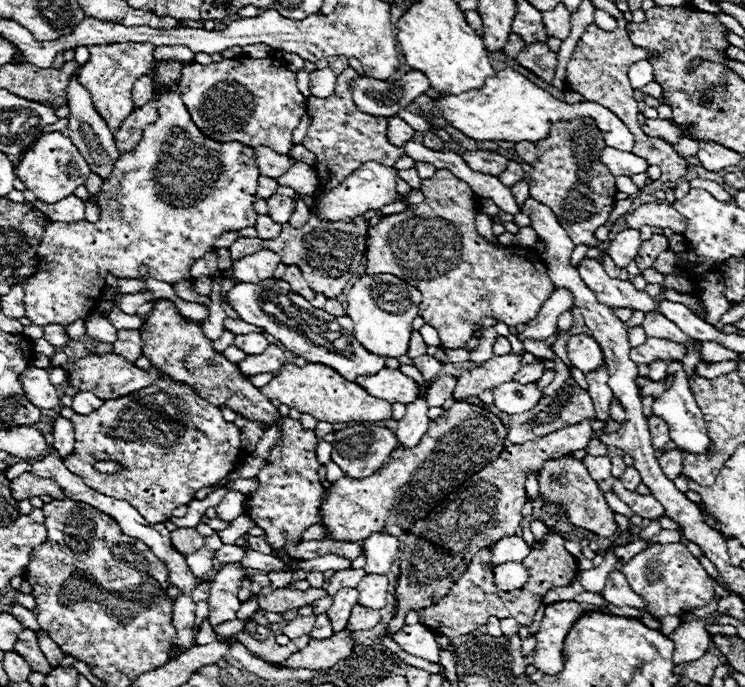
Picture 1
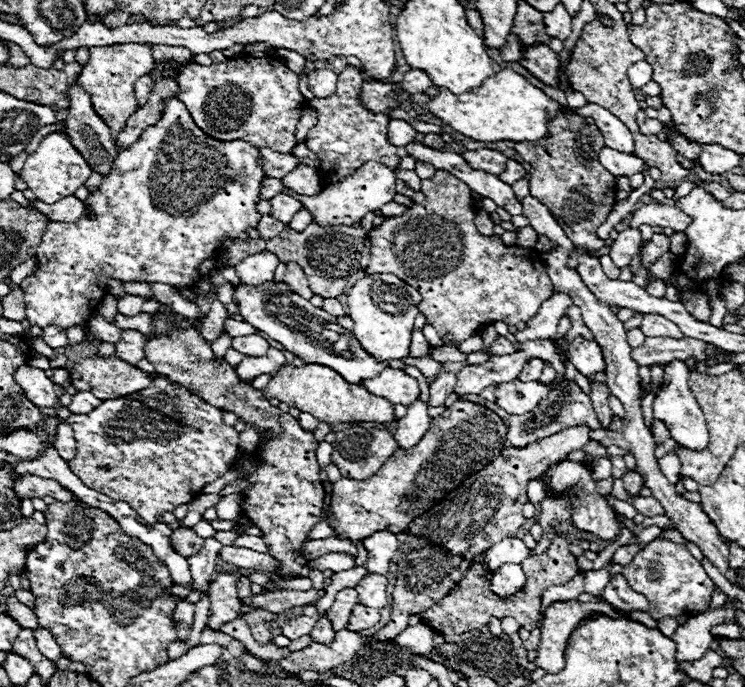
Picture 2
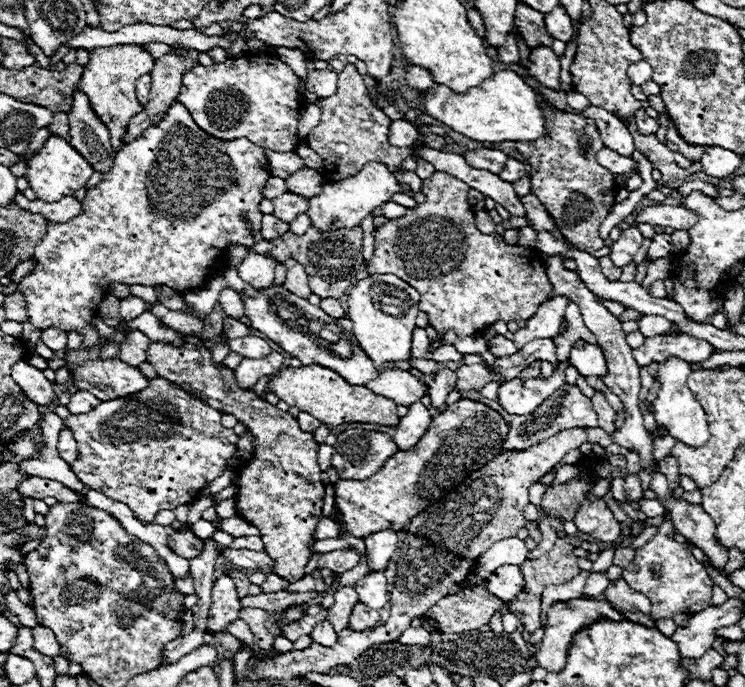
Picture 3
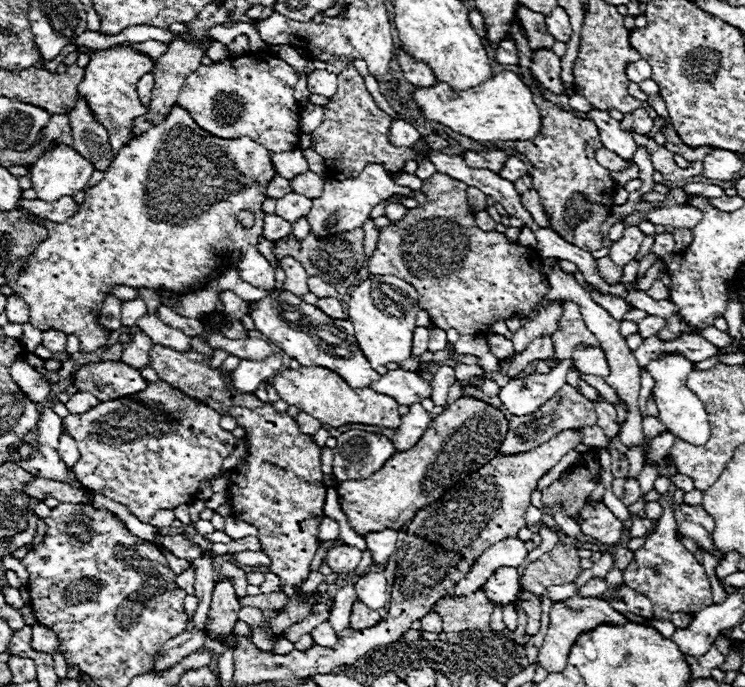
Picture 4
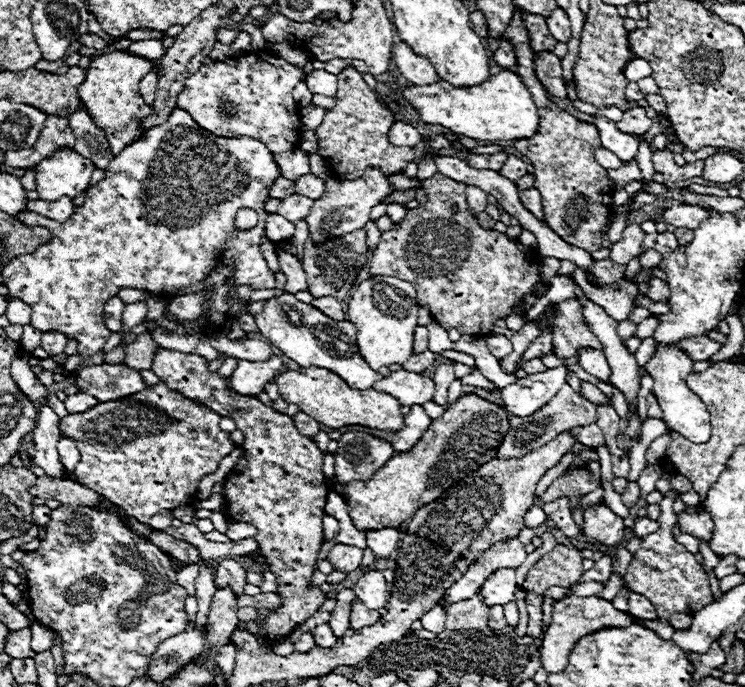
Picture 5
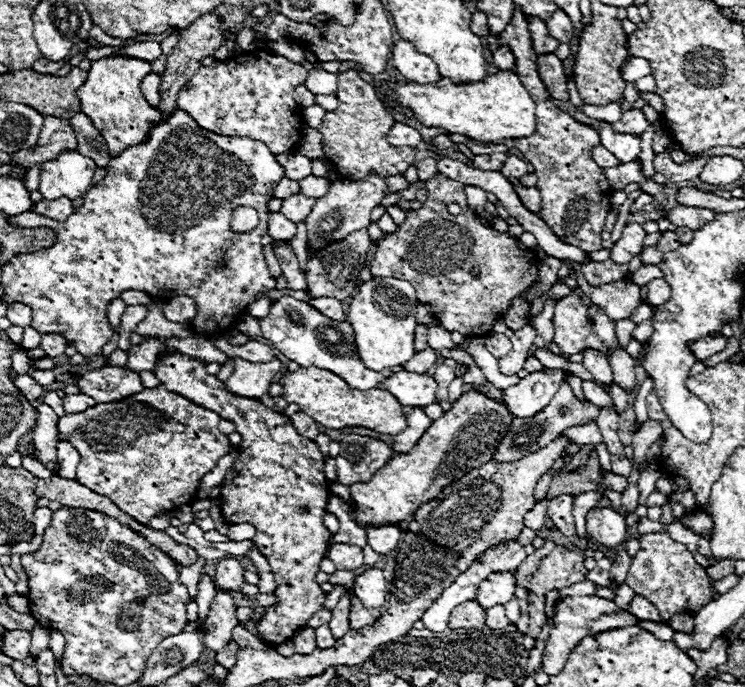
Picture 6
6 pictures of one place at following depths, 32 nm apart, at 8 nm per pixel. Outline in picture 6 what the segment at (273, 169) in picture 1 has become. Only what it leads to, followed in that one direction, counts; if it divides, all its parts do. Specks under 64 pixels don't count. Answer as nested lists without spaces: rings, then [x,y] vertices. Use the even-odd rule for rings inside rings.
[[[298,152],[278,154],[276,158],[284,166],[286,178],[290,178],[290,180],[302,180],[302,178],[306,178],[306,176],[312,174],[312,162],[306,156],[298,154]]]

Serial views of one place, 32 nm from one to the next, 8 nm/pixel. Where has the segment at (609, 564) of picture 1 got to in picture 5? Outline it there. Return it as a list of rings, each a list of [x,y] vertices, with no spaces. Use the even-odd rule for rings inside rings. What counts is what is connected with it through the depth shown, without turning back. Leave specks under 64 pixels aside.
[[[584,582],[582,586],[572,586],[570,588],[570,594],[578,594],[578,596],[592,596],[592,594],[598,594],[604,586],[598,584],[598,582]]]

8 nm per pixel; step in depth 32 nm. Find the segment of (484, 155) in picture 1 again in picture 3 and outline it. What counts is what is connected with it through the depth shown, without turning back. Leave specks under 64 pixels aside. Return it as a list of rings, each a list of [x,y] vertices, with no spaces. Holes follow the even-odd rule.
[[[468,150],[464,152],[464,158],[470,166],[474,168],[482,168],[482,170],[490,170],[494,174],[500,174],[500,170],[504,168],[508,156],[502,150]]]

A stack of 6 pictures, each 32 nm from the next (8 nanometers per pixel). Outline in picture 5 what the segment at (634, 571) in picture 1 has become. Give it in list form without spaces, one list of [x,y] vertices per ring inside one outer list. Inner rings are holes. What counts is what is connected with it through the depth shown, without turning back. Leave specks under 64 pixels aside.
[[[674,490],[664,494],[664,500],[660,504],[662,518],[658,518],[660,530],[648,534],[648,536],[642,536],[642,546],[634,554],[634,558],[628,566],[628,572],[624,576],[624,584],[632,592],[646,596],[654,604],[660,620],[668,620],[676,612],[692,614],[692,612],[700,610],[702,606],[710,604],[710,600],[714,600],[704,566],[698,564],[694,554],[686,550],[680,542],[676,542],[672,536],[672,526],[676,526],[676,514],[672,510],[674,496],[676,496]]]

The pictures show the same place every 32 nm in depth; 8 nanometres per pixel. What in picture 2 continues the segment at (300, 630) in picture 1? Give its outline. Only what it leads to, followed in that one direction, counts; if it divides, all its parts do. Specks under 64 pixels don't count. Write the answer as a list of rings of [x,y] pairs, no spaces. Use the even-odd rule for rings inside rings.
[[[298,616],[294,620],[288,620],[282,624],[282,634],[288,638],[288,640],[296,640],[304,634],[310,634],[310,630],[314,628],[314,624],[318,622],[318,616],[312,618],[312,616]]]

